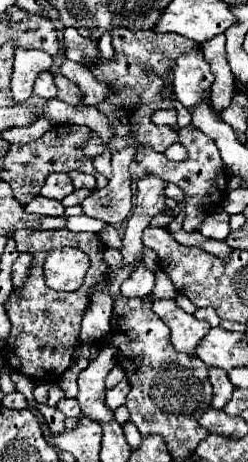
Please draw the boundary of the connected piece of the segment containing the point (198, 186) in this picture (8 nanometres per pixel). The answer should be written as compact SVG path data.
M195 125L179 129L179 143L185 145L185 149L187 149L185 161L181 161L181 163L169 161L163 153L155 153L149 147L137 149L137 155L131 163L129 173L131 173L131 179L135 179L135 181L139 181L139 177L143 177L147 173L155 173L155 177L175 183L185 195L187 217L183 221L183 229L191 233L191 231L197 231L197 227L203 223L207 213L213 213L215 209L223 209L223 201L227 197L227 175L225 175L225 165L219 157L219 149L217 149L215 141L209 135L205 135L201 129L195 129Z

